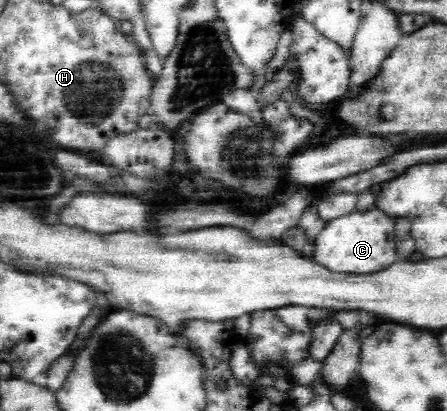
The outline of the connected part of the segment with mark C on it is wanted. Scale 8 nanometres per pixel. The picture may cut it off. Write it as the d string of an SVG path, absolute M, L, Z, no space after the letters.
M372 207L346 213L326 222L318 236L315 236L313 259L334 272L376 272L398 258L394 244L394 220L382 210Z

